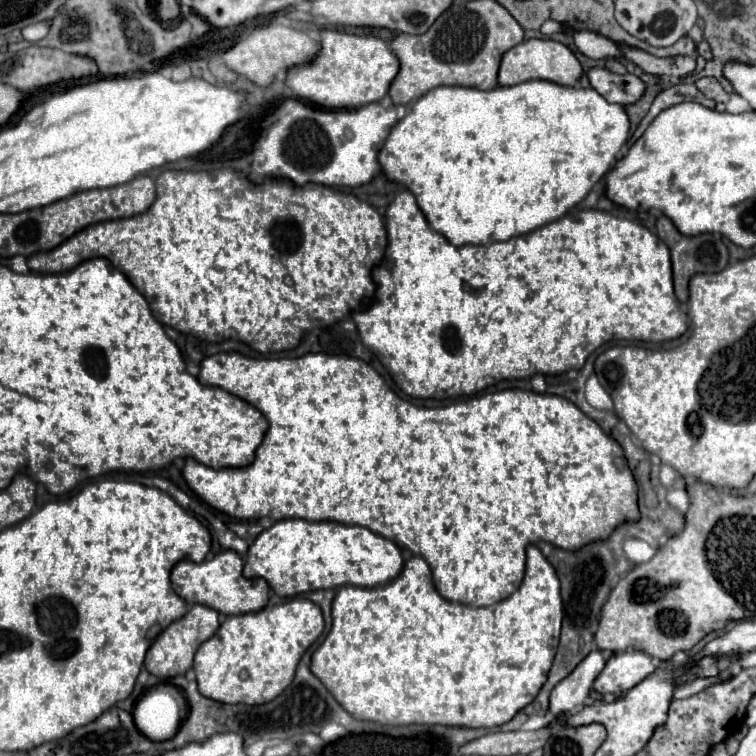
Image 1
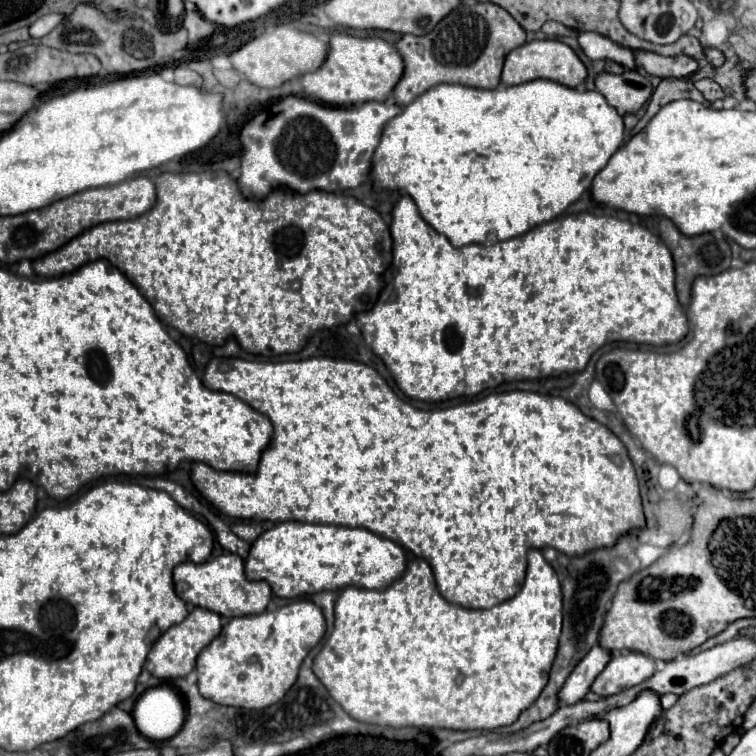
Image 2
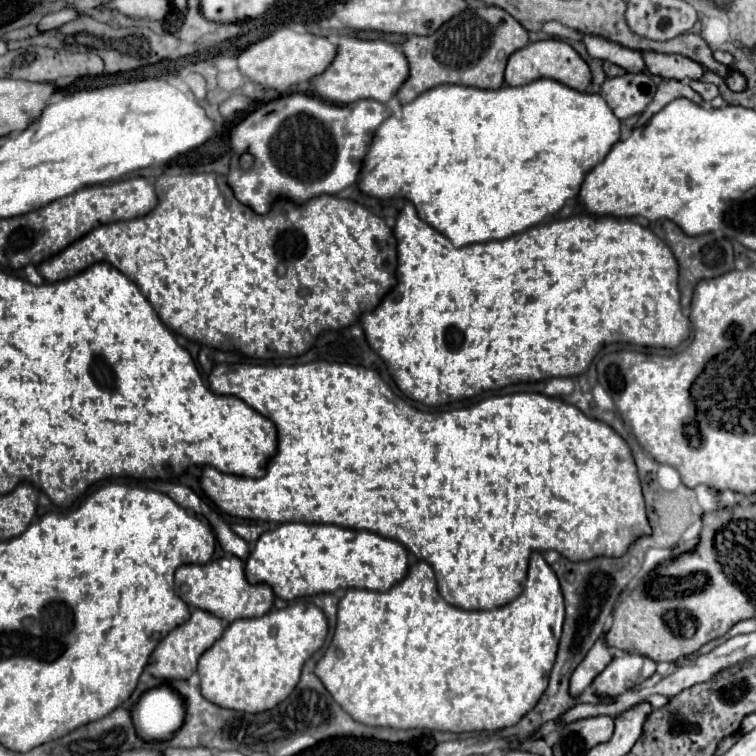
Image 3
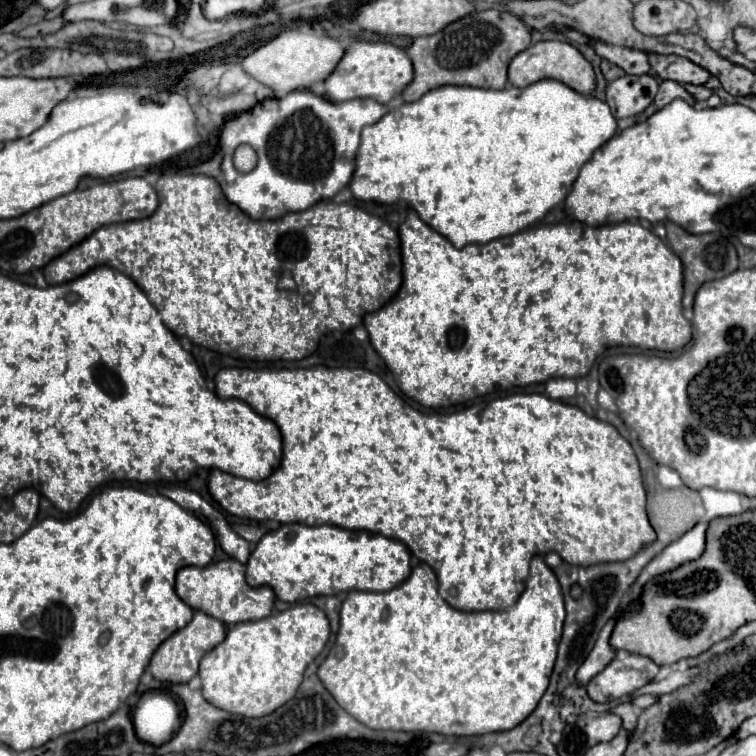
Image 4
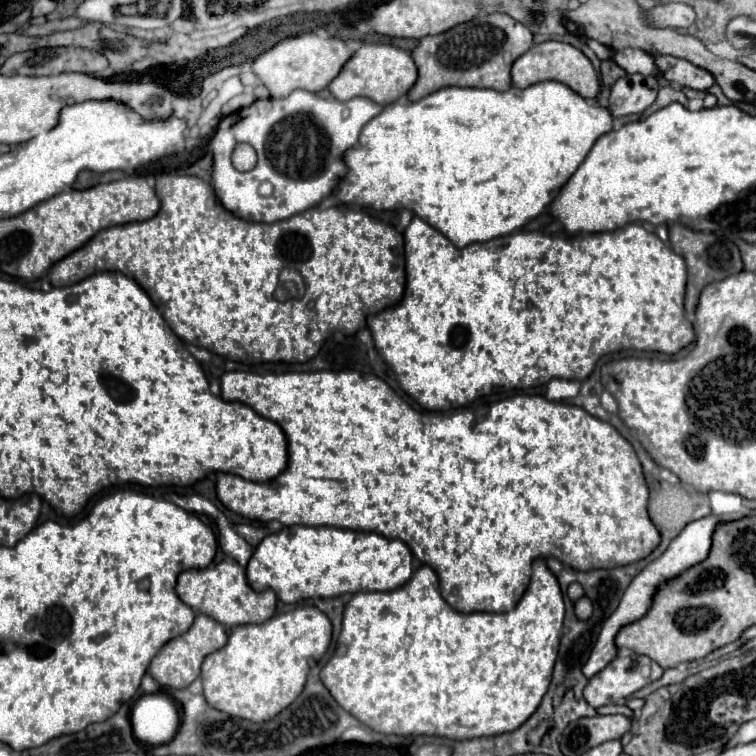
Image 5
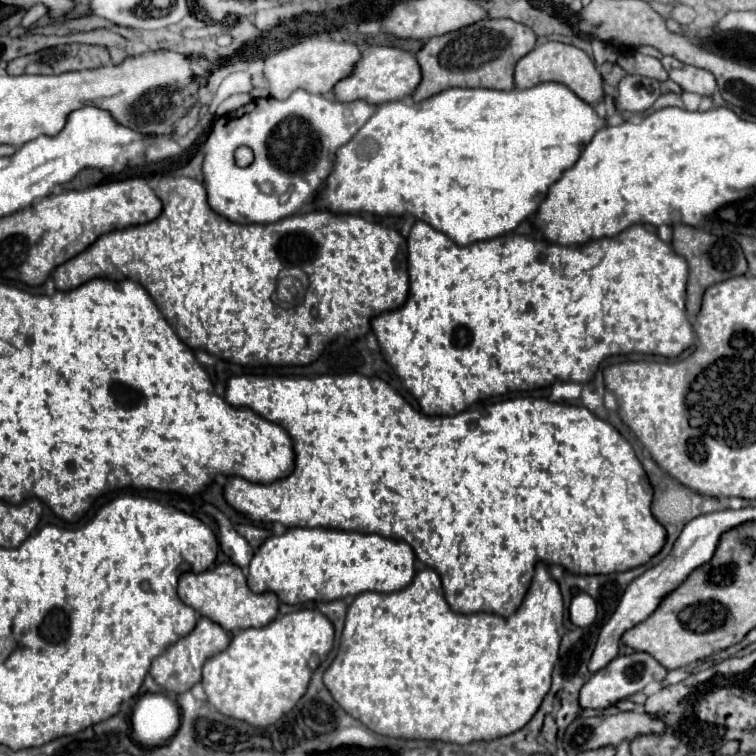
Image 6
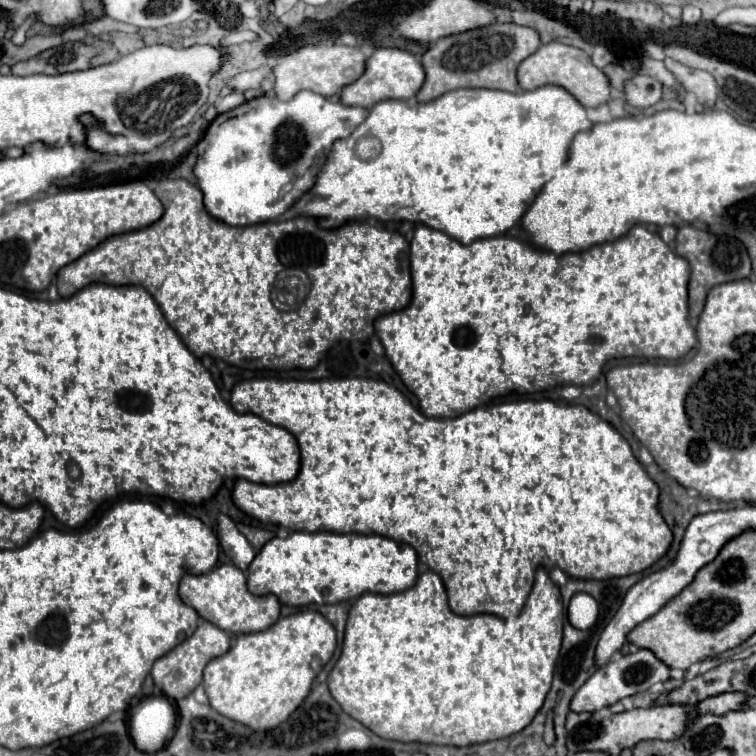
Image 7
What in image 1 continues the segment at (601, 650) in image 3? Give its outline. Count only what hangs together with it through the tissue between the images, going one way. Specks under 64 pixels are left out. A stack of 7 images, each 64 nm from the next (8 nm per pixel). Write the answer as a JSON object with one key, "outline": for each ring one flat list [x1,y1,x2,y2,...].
{"outline":[[600,650,590,652,568,678,564,678,550,694,550,714,562,714,578,710,588,702,588,694,592,688,592,682,602,672,606,664,606,658]]}

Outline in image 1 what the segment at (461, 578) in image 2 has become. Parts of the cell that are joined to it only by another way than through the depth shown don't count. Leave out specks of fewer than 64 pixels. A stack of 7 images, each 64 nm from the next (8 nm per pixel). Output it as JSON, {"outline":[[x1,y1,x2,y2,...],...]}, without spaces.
{"outline":[[224,352,224,354,210,356,202,362,198,380,206,386,218,386,246,400,248,404,258,408,270,422,266,438,262,446,256,450,256,460,248,468,222,468,216,472,210,466,196,462,194,458,186,460,184,478,188,486,206,504,240,520,270,518,276,522,276,520,286,520,286,518,302,518,308,522,340,522,340,524,366,526,368,530,392,540,394,544,404,546,418,556,424,556,424,560,428,562,432,570,436,590,446,600,452,600,452,602,460,602,468,606,492,606,512,596,512,592,516,592,516,588,520,588,522,584,526,548,530,544,550,542,556,548,574,552,576,548,584,548,584,544,604,540,604,536,610,536,624,522,640,520,638,484,624,458,622,446,612,436,608,436,594,420,582,414,578,406,574,406,570,400,562,396,538,394,532,390,514,388,514,390,484,394,484,396,456,402,456,404,442,406,442,408,420,408,396,396,388,388,384,378,366,362,358,358,350,358,350,356,328,356,328,354,306,354,300,358,264,360,264,358,246,358,234,352]]}

